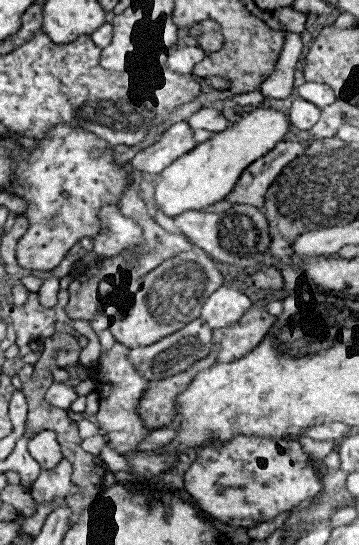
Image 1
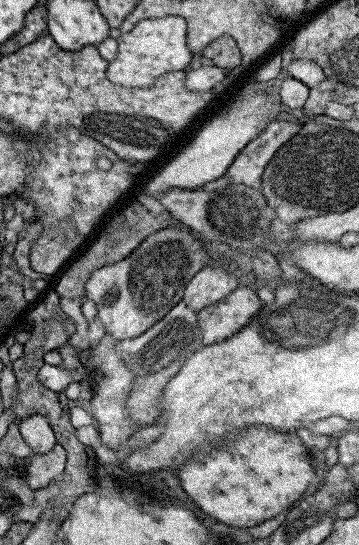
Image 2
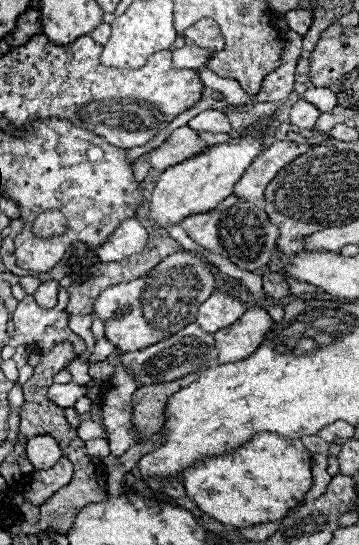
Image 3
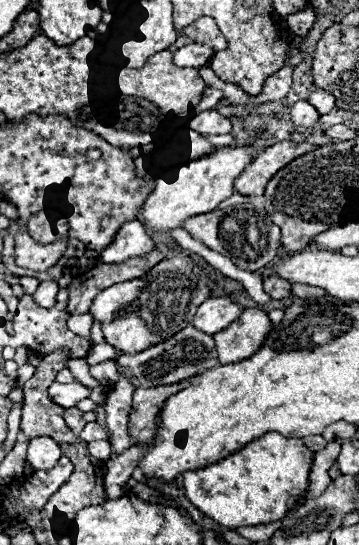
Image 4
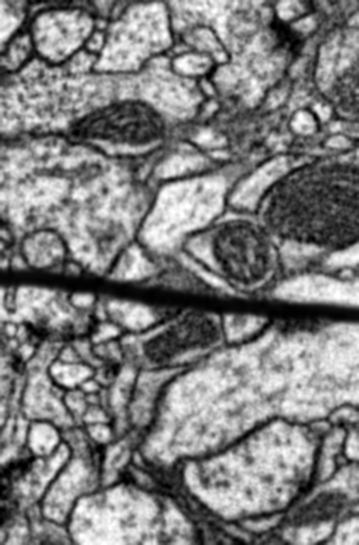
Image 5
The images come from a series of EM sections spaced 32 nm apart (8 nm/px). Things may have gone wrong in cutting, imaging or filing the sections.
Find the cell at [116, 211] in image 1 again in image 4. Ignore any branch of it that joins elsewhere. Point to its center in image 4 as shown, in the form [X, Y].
[131, 240]

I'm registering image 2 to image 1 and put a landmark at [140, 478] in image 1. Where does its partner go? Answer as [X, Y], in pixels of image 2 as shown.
[130, 474]

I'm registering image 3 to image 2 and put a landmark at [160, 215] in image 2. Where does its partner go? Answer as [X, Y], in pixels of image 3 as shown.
[179, 238]

